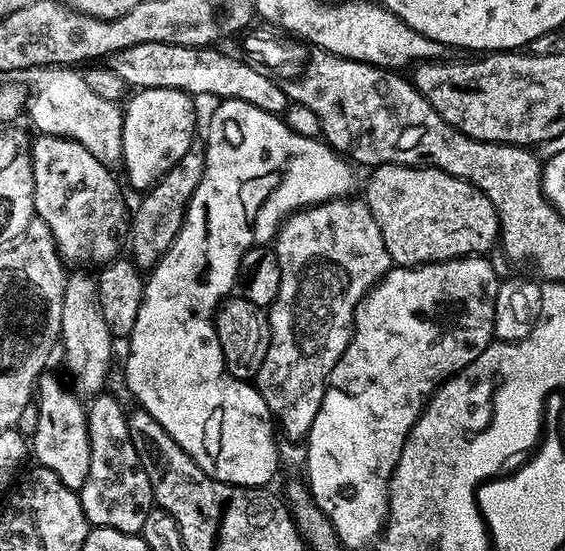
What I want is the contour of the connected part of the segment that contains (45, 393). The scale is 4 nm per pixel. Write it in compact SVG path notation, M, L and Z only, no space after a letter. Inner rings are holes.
M46 372L37 380L35 387L35 405L38 408L38 427L31 437L31 454L42 466L51 468L67 488L80 491L81 485L87 480L87 472L91 468L91 448L89 447L89 429L87 428L87 406L84 401L64 381L57 379L58 375Z

